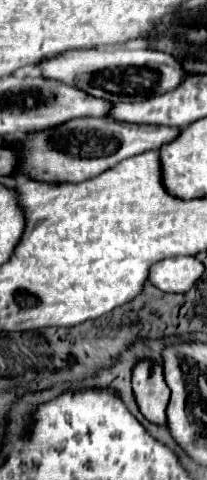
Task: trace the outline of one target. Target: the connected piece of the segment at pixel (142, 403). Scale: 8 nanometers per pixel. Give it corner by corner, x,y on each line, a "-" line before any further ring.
138,362
132,374
132,388
144,418
156,426
166,426
166,406
170,402
170,388
164,382
162,366

